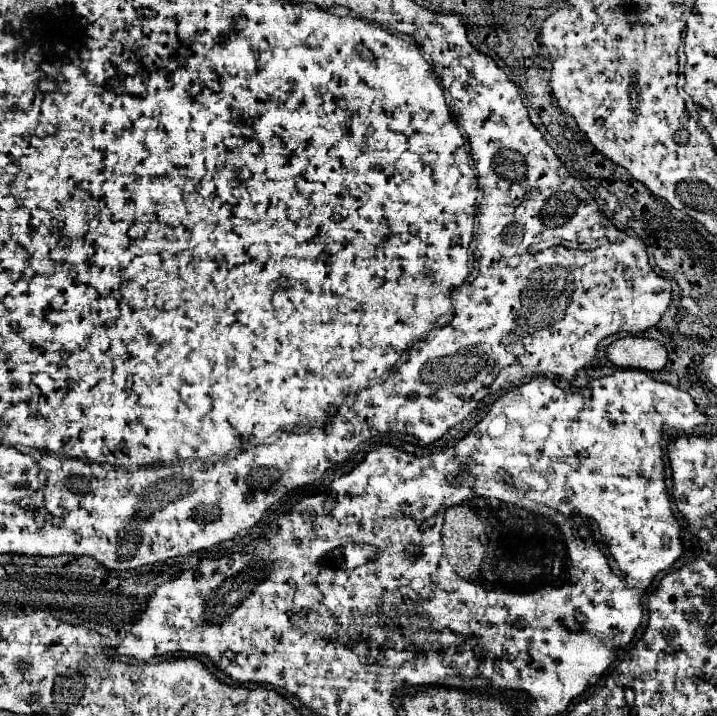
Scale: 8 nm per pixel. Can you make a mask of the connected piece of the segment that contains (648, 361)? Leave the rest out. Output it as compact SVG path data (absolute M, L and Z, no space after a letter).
M637 336L615 340L607 348L607 356L617 368L633 368L643 372L661 370L667 362L667 350L659 340L647 340Z

